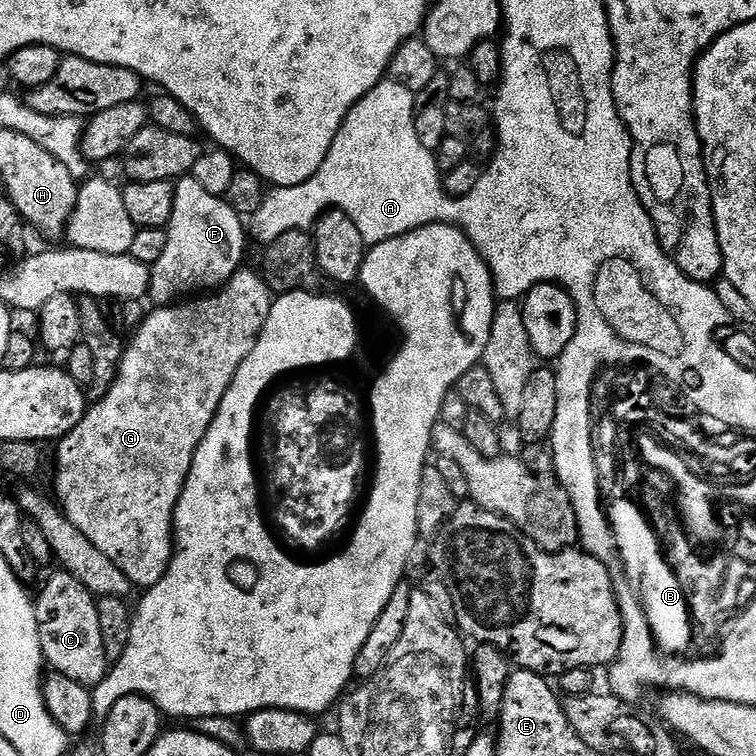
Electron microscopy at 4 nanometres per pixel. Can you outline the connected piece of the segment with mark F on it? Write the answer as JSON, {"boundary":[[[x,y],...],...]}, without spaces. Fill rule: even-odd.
{"boundary":[[[191,174],[180,177],[175,181],[175,185],[174,214],[167,226],[166,251],[163,252],[162,258],[158,258],[156,264],[151,265],[152,285],[148,291],[151,299],[160,300],[156,302],[164,306],[171,305],[177,298],[204,294],[227,284],[233,274],[241,271],[243,264],[240,263],[244,260],[244,240],[246,241],[245,221],[228,205],[225,197],[207,192]]]}

